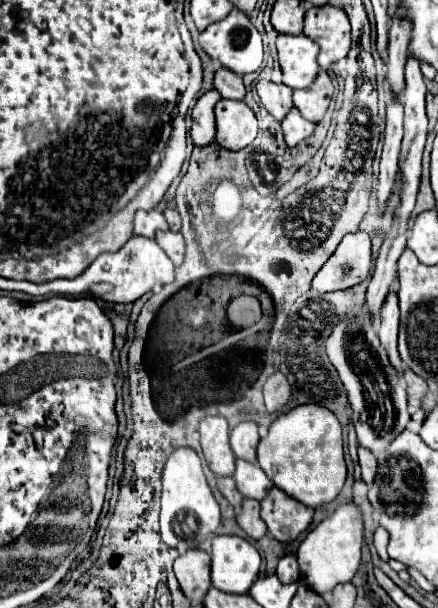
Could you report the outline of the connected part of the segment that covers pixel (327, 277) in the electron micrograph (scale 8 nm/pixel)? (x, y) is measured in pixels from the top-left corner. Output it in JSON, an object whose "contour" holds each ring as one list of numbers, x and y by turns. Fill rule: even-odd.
{"contour":[[361,230,347,234,313,278,311,288,317,292,335,292,361,284,371,274,371,262,369,234]]}

